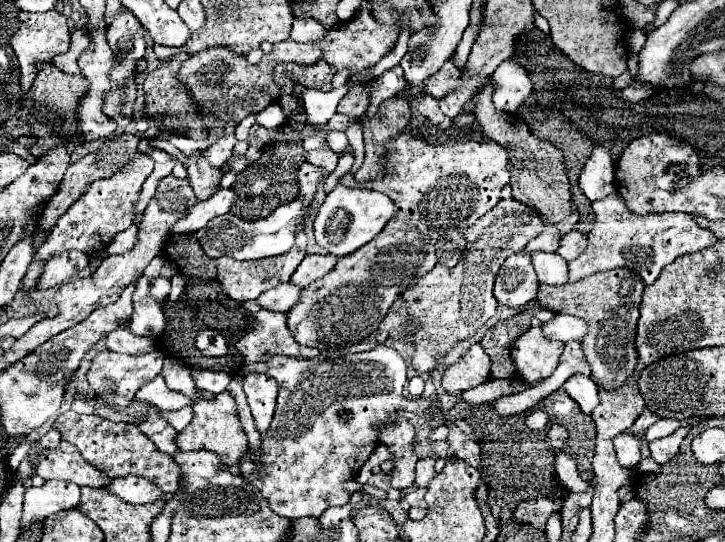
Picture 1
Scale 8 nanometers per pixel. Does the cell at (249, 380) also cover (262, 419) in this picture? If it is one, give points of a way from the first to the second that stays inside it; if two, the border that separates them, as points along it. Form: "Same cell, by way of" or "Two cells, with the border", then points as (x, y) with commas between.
Same cell, by way of (255, 406)

